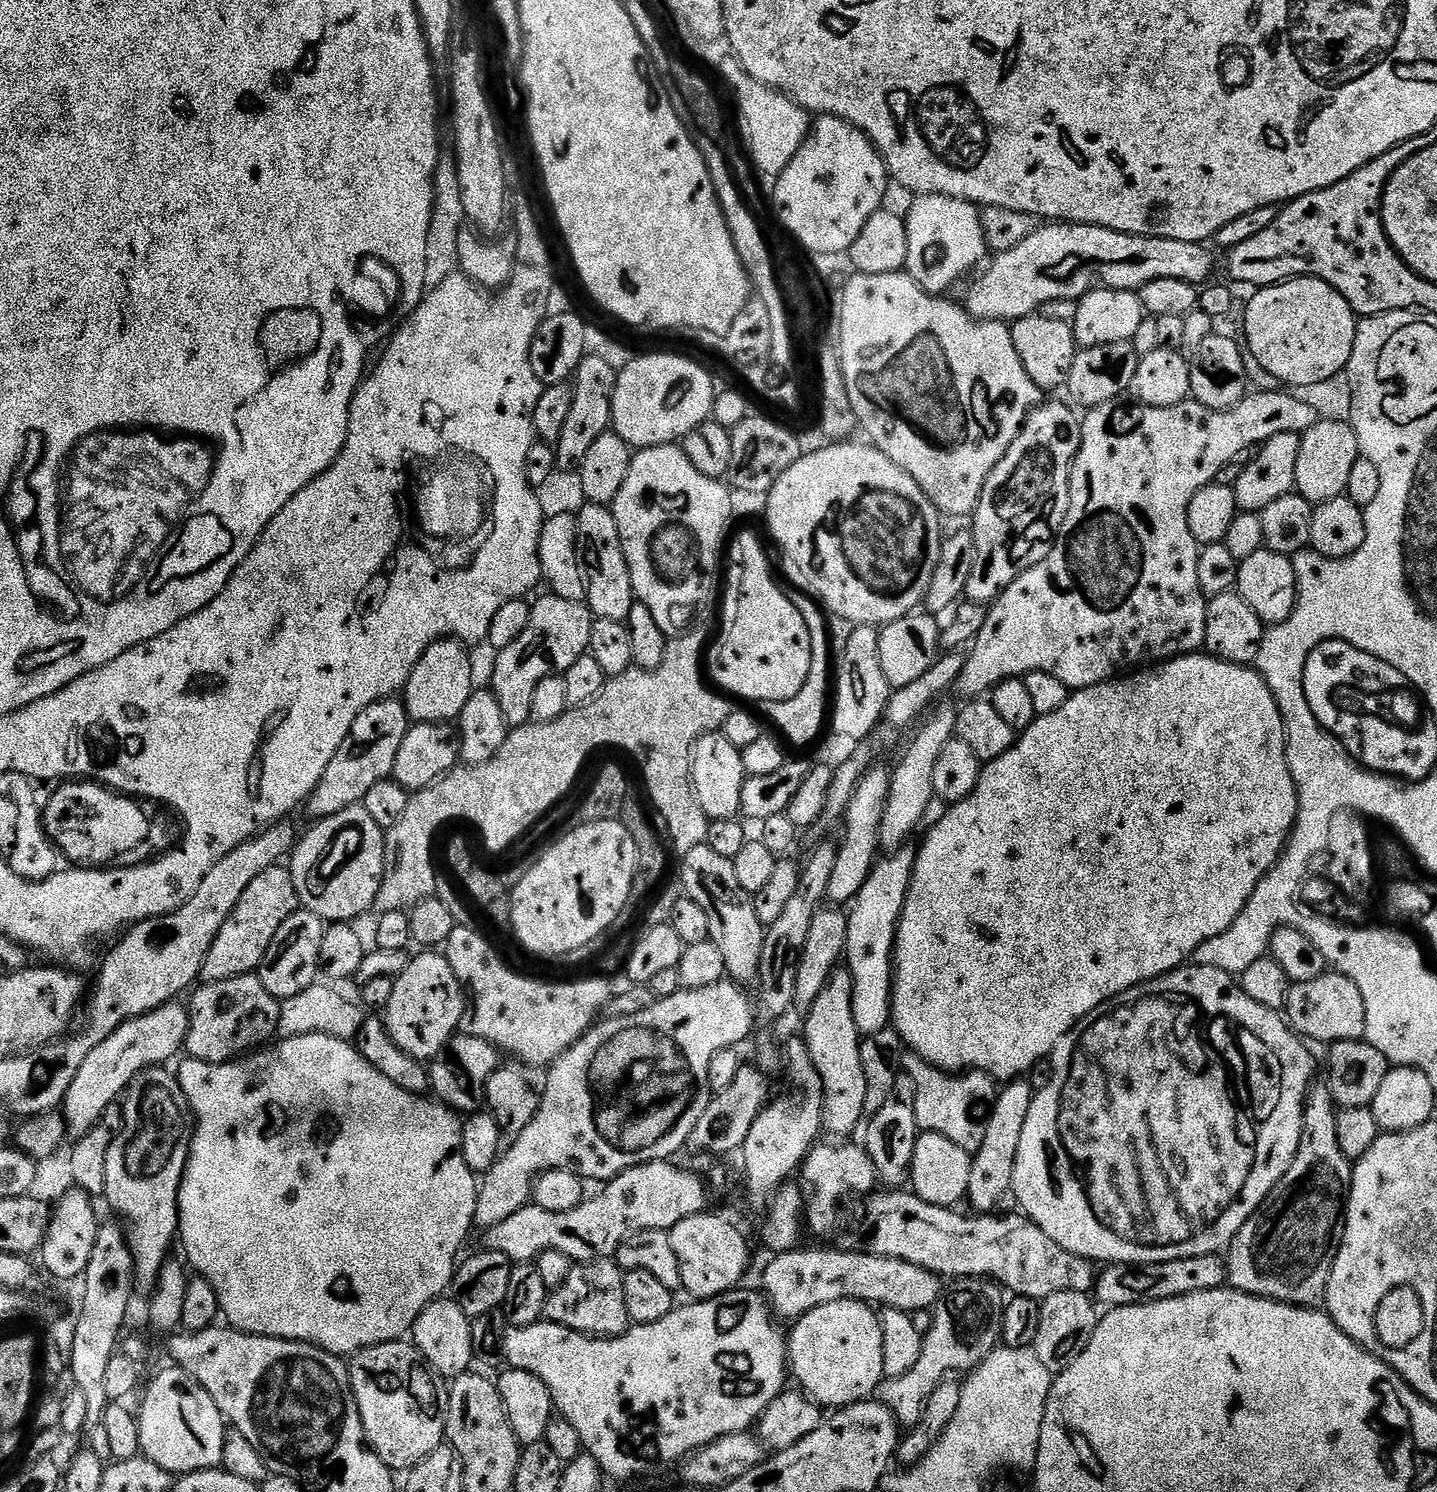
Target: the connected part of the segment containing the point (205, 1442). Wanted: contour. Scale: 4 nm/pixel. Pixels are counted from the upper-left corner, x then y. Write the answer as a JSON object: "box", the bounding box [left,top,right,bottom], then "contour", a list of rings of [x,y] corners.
{"box":[138,1366,226,1474],"contour":[[[175,1366],[158,1373],[146,1388],[147,1384],[143,1389],[144,1401],[138,1407],[141,1453],[173,1474],[204,1472],[223,1465],[226,1421],[207,1390]]]}

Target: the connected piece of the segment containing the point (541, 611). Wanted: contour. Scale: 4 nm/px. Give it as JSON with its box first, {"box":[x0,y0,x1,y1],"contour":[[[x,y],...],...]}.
{"box":[492,594,594,726],"contour":[[[545,594],[540,601],[532,604],[530,622],[526,630],[510,646],[499,649],[496,665],[492,668],[492,693],[502,706],[509,725],[519,726],[531,721],[530,702],[534,689],[542,678],[563,674],[588,652],[590,630],[594,617],[587,603],[570,602],[561,596]]]}

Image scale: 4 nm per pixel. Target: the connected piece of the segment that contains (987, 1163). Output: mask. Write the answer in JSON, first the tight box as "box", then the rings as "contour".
{"box":[966,1078,1033,1213],"contour":[[[1024,1078],[1007,1081],[997,1091],[996,1101],[993,1102],[984,1122],[986,1138],[982,1138],[982,1146],[973,1155],[970,1166],[970,1186],[966,1204],[973,1208],[973,1213],[995,1213],[1001,1207],[1006,1194],[1012,1191],[1014,1162],[1018,1158],[1018,1145],[1022,1142],[1022,1130],[1026,1126],[1026,1117],[1030,1115],[1033,1095],[1031,1083]]]}

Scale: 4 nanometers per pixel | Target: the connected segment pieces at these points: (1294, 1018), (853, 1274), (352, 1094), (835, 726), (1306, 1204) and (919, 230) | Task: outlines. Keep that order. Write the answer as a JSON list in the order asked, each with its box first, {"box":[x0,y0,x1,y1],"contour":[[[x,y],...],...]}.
[{"box":[1283,970,1366,1046],"contour":[[[1335,970],[1325,971],[1314,982],[1292,984],[1283,1011],[1292,1031],[1305,1041],[1321,1040],[1324,1046],[1331,1046],[1337,1040],[1364,1040],[1366,1002],[1362,1002],[1362,990]]]},{"box":[762,1246,942,1322],"contour":[[[801,1246],[789,1252],[777,1252],[771,1259],[764,1268],[762,1292],[781,1321],[795,1322],[804,1313],[826,1306],[826,1302],[839,1300],[862,1300],[880,1308],[922,1312],[931,1309],[942,1295],[941,1277],[934,1273],[910,1266],[910,1262],[902,1262],[898,1258],[875,1256],[863,1250],[849,1252],[839,1246]]]},{"box":[178,1034,478,1358],"contour":[[[310,1034],[299,1036],[289,1040],[281,1039],[280,1044],[261,1047],[243,1058],[227,1060],[225,1064],[205,1064],[202,1059],[194,1059],[186,1056],[181,1059],[188,1072],[179,1075],[179,1082],[188,1094],[188,1102],[193,1105],[194,1131],[192,1133],[192,1149],[188,1155],[188,1165],[184,1171],[184,1177],[180,1183],[180,1230],[178,1233],[179,1247],[184,1247],[182,1253],[187,1267],[195,1275],[206,1278],[210,1286],[214,1286],[214,1294],[218,1294],[220,1303],[220,1315],[231,1327],[238,1332],[247,1332],[250,1336],[274,1336],[277,1340],[297,1340],[300,1344],[313,1344],[315,1348],[321,1348],[332,1356],[351,1358],[363,1348],[373,1348],[379,1344],[389,1344],[395,1340],[404,1340],[411,1333],[414,1322],[422,1310],[430,1302],[441,1299],[451,1289],[452,1276],[461,1259],[460,1247],[468,1240],[468,1231],[473,1231],[476,1222],[476,1193],[478,1191],[478,1176],[466,1166],[466,1158],[462,1158],[462,1130],[464,1120],[453,1109],[443,1102],[437,1102],[427,1095],[418,1092],[407,1092],[402,1086],[394,1086],[386,1074],[378,1074],[370,1062],[361,1054],[359,1047],[353,1046],[349,1041],[339,1040],[326,1034]]]},{"box":[830,625,894,742],"contour":[[[873,625],[853,627],[850,642],[839,649],[840,661],[834,664],[834,707],[830,712],[830,728],[833,733],[846,734],[859,742],[867,741],[876,723],[879,725],[883,721],[888,697],[894,691],[886,682],[886,674],[882,674],[882,662],[878,658],[879,637],[879,631]]]},{"box":[1226,1082,1353,1308],"contour":[[[1313,1082],[1308,1085],[1298,1154],[1294,1154],[1290,1170],[1286,1170],[1284,1177],[1274,1186],[1264,1207],[1245,1222],[1226,1249],[1227,1283],[1239,1292],[1276,1300],[1279,1304],[1293,1304],[1295,1308],[1310,1308],[1325,1299],[1336,1251],[1340,1249],[1348,1190],[1352,1187],[1353,1165],[1338,1147],[1337,1111],[1336,1101],[1327,1083]]]},{"box":[904,195,988,296],"contour":[[[917,195],[913,200],[915,201],[909,208],[908,212],[906,211],[904,216],[907,222],[907,266],[905,268],[905,271],[908,273],[909,276],[914,278],[914,280],[918,282],[919,285],[922,285],[922,287],[927,290],[928,293],[935,296],[940,296],[944,293],[947,293],[944,291],[946,291],[950,286],[954,285],[956,281],[958,281],[962,276],[966,275],[970,270],[974,269],[976,266],[978,268],[987,257],[988,247],[985,242],[984,227],[981,225],[981,211],[979,210],[979,207],[977,205],[970,203],[968,200],[954,199],[950,198],[949,196]]]}]

